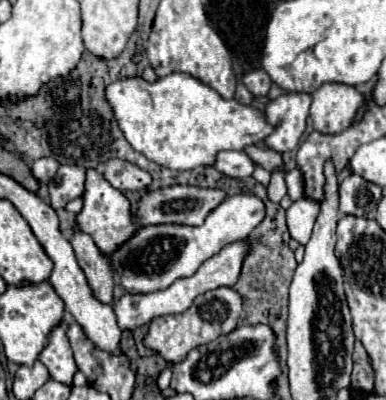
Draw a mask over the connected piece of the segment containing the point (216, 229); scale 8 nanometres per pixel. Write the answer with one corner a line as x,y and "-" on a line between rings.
234,195
224,199
206,221
198,227
190,225
148,225
138,227
134,235
122,243
108,259
114,265
114,277
120,277
120,287
132,295
154,293
170,287
176,279
190,277
198,267
214,257
222,247
244,239
264,219
264,203
254,195

